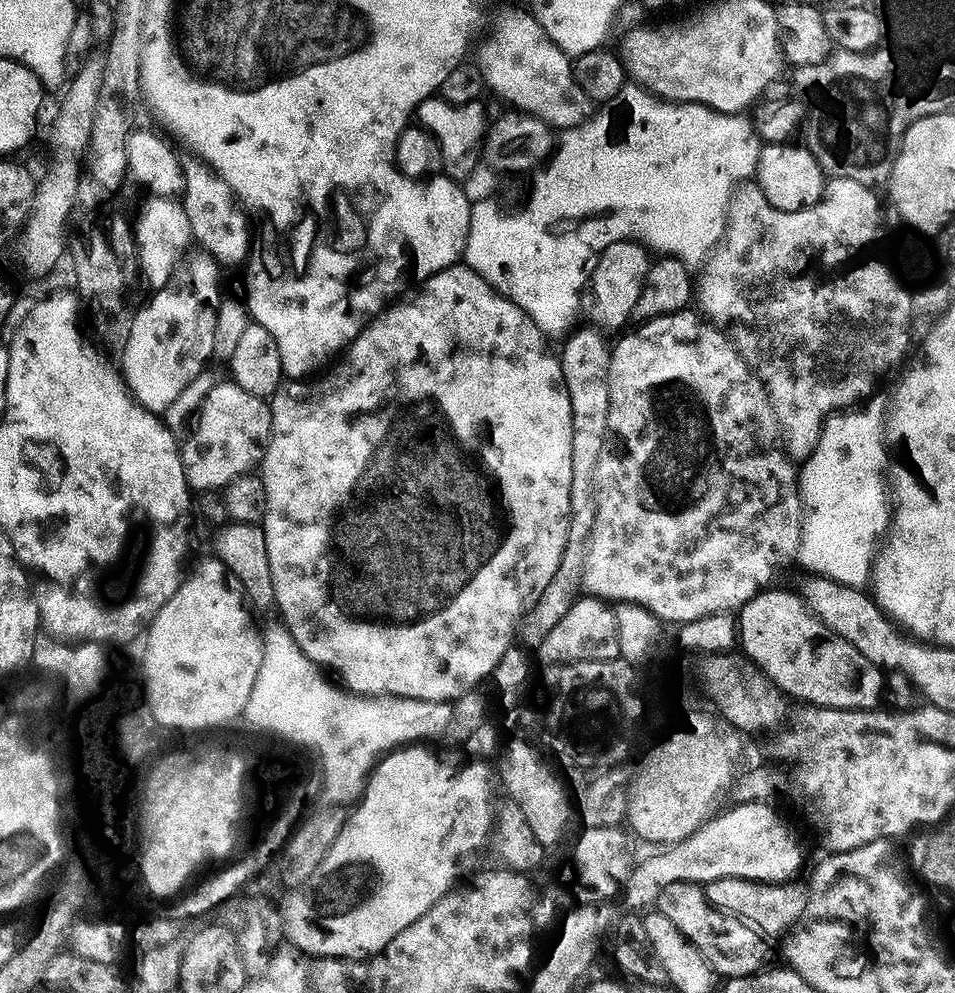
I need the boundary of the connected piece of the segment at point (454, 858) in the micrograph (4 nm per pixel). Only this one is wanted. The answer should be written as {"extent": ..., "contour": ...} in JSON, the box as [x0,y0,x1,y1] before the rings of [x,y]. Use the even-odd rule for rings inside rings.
{"extent":[283,746,494,961],"contour":[[[428,746],[402,747],[380,760],[367,780],[362,799],[351,809],[351,811],[353,810],[352,816],[350,812],[350,815],[345,819],[344,829],[338,834],[330,854],[326,854],[322,866],[318,866],[318,870],[314,870],[314,876],[308,882],[291,893],[292,897],[289,898],[288,896],[283,901],[284,935],[296,951],[305,957],[310,956],[308,958],[317,960],[367,961],[369,958],[379,955],[380,952],[386,951],[387,947],[390,946],[390,942],[393,942],[394,938],[398,937],[398,934],[401,934],[408,926],[412,926],[414,922],[418,922],[424,914],[428,914],[438,902],[442,902],[447,895],[461,887],[462,882],[467,881],[477,871],[477,869],[475,870],[476,859],[479,858],[480,851],[487,844],[489,847],[494,836],[494,812],[492,816],[493,769],[491,772],[484,765],[487,763],[484,762],[468,762],[472,764],[468,764],[465,768],[460,768],[455,772],[446,761],[439,760],[426,747]]]}

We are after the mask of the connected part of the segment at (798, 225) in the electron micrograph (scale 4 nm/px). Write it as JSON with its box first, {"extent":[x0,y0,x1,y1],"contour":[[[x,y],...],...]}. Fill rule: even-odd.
{"extent":[698,178,914,462],"contour":[[[832,178],[826,184],[828,212],[820,212],[821,210],[783,212],[770,206],[770,202],[760,189],[759,183],[741,184],[732,198],[724,239],[716,247],[716,251],[709,256],[708,263],[700,274],[701,278],[698,278],[699,311],[717,328],[723,328],[732,337],[732,341],[739,348],[742,358],[746,358],[746,362],[752,367],[754,374],[766,386],[772,399],[772,405],[776,408],[776,414],[780,417],[782,435],[786,441],[788,454],[796,462],[806,462],[815,454],[820,439],[824,437],[824,430],[833,417],[837,414],[847,413],[873,399],[877,395],[876,387],[879,386],[880,379],[890,375],[904,359],[906,359],[905,361],[909,359],[908,343],[914,340],[912,330],[913,293],[907,292],[900,285],[900,280],[896,277],[891,262],[888,261],[888,252],[884,249],[885,213],[882,209],[880,210],[880,200],[876,195],[877,193],[873,189],[862,186],[858,182]],[[752,263],[768,264],[768,268],[748,268]]]}

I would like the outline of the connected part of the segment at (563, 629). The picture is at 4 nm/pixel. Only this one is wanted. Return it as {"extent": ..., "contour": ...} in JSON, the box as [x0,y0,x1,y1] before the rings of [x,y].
{"extent":[538,598,621,666],"contour":[[[595,598],[577,599],[576,605],[546,634],[538,649],[540,660],[548,666],[576,662],[598,662],[621,659],[619,648],[618,618],[611,603]]]}

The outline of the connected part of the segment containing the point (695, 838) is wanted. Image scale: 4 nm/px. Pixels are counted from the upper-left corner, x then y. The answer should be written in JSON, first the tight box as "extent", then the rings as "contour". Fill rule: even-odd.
{"extent":[626,802,804,910],"contour":[[[768,802],[759,804],[736,804],[729,812],[717,815],[704,824],[689,840],[669,847],[661,856],[652,856],[645,864],[637,863],[632,870],[626,887],[629,909],[640,910],[647,904],[655,905],[659,901],[662,890],[666,886],[675,884],[699,884],[706,886],[710,882],[738,878],[739,880],[757,880],[763,884],[786,884],[797,879],[796,876],[804,868],[804,848],[800,845],[798,837],[792,833],[792,828],[772,809]]]}

